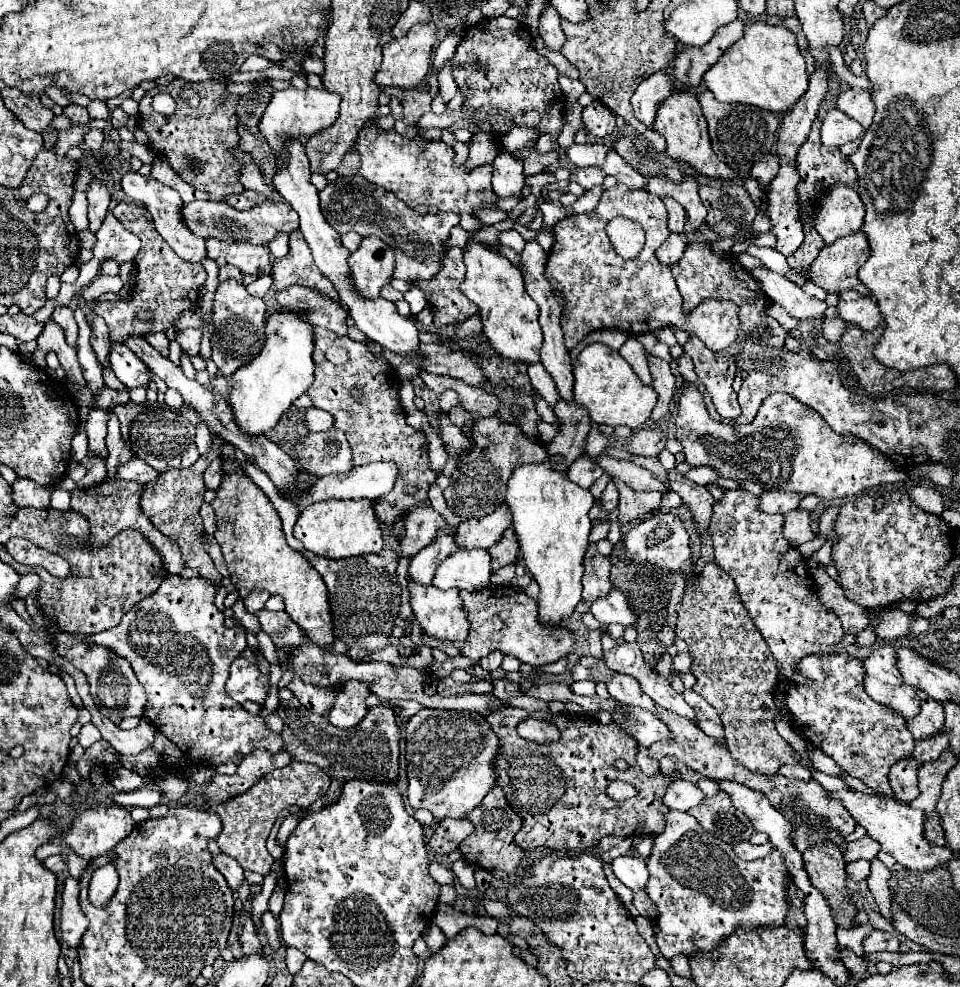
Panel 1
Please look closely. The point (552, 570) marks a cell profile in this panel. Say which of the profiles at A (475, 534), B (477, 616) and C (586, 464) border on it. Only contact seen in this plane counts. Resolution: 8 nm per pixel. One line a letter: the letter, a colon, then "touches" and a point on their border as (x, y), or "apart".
A: touches (509, 514)
B: touches (541, 621)
C: touches (575, 483)

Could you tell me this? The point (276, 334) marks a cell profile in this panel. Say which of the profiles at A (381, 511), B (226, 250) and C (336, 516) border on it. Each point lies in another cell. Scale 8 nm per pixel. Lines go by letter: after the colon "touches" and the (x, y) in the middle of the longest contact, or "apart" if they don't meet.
A: touches (312, 359)
B: apart
C: apart

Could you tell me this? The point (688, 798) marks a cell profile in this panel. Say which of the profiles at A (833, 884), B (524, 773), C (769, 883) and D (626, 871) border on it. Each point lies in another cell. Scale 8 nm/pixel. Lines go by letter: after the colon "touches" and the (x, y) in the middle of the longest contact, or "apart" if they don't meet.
A: apart
B: touches (664, 794)
C: touches (679, 810)
D: apart

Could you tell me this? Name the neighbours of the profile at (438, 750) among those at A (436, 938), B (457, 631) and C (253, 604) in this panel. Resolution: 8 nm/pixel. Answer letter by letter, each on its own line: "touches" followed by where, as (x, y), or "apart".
A: apart
B: apart
C: apart

